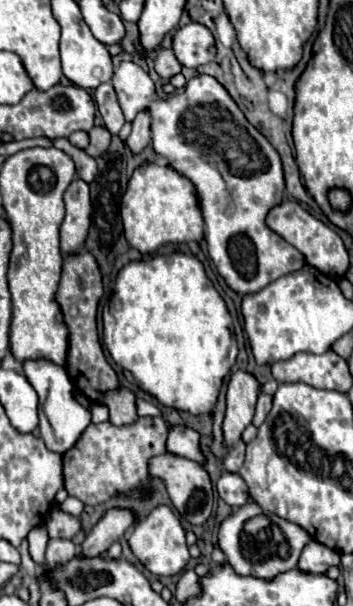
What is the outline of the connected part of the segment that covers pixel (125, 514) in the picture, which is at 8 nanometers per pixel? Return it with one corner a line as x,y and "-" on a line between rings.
109,508
103,518
95,524
95,528
87,534
81,544
83,556
99,556
105,554
107,548
117,542
131,526
135,524
135,514
129,508

